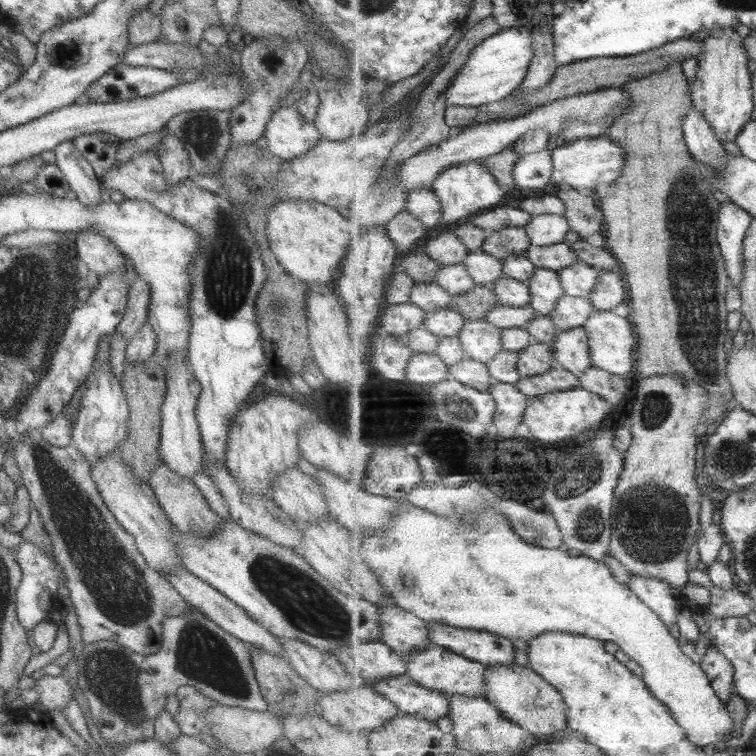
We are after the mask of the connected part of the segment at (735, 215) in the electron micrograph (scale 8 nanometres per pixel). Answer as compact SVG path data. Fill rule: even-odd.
M736 203L723 204L720 213L719 244L723 248L732 284L742 291L746 275L745 244L755 216Z

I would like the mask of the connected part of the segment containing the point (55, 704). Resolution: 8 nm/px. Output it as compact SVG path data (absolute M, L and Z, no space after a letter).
M44 675L40 680L31 682L32 688L37 694L37 703L46 708L46 712L51 710L61 710L73 699L73 689L64 679L64 676Z

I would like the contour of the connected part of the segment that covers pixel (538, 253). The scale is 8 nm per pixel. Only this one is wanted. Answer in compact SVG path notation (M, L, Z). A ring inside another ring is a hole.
M567 243L546 247L532 246L527 257L540 268L548 268L558 272L580 262L577 252Z

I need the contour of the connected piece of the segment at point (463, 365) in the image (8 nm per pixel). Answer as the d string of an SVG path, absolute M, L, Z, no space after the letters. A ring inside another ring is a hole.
M466 358L460 364L451 367L452 377L466 386L476 388L481 392L489 392L496 384L489 363Z

